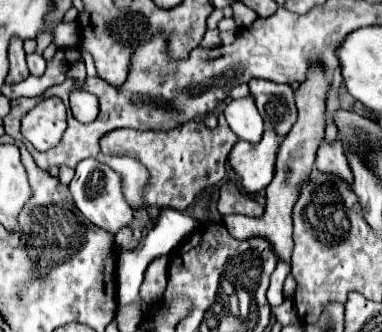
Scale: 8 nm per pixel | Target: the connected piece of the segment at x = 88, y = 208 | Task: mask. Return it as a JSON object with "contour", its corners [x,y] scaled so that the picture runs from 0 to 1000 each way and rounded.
{"contour":[[[217,479],[207,485],[196,509],[196,533],[181,551],[191,605],[202,630],[249,678],[280,690],[291,708],[306,708],[317,684],[343,678],[348,666],[348,630],[332,617],[322,581],[317,581],[317,527],[306,527],[285,497],[254,485],[254,479]]]}

